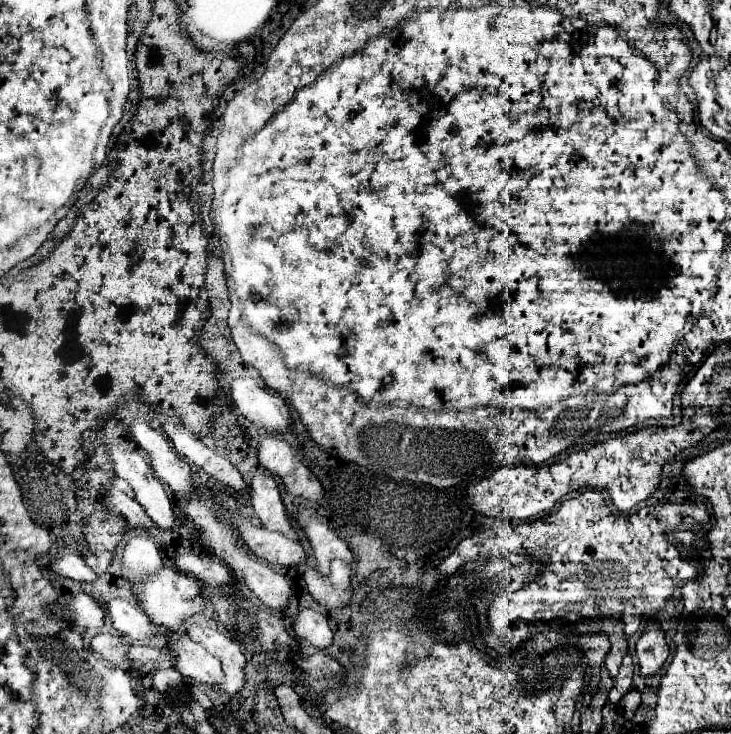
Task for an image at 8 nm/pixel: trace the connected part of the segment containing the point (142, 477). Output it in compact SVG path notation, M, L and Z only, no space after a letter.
M115 444L111 448L111 458L115 462L115 474L129 482L135 492L135 500L139 500L159 528L175 530L183 524L183 520L175 516L163 484L153 476L151 466L137 450L127 450Z

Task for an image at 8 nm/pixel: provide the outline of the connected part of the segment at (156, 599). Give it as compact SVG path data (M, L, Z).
M163 566L155 576L151 576L149 580L143 582L139 596L143 602L145 614L151 618L151 622L157 626L171 628L171 630L181 630L181 626L191 616L203 612L207 600L211 600L211 596L205 596L205 588L197 578L187 576L181 570L173 570L167 566Z

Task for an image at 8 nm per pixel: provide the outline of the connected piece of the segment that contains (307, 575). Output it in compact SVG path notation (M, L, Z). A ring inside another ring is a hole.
M343 562L331 564L331 574L323 576L315 568L307 568L303 572L303 582L307 592L327 610L345 608L351 602L353 588L351 588L351 570Z

